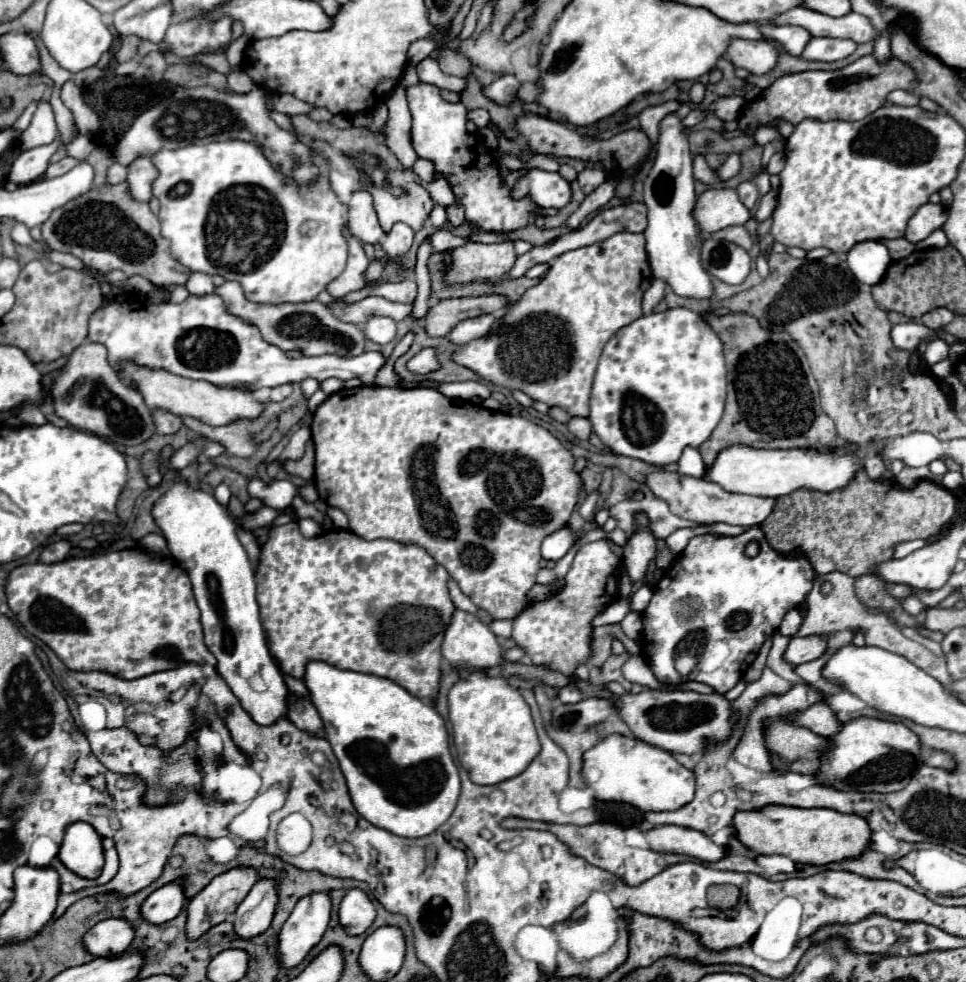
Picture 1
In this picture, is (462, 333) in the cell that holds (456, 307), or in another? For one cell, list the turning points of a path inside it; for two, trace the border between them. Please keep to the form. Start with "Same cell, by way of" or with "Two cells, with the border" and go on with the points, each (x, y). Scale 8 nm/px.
Two cells, with the border (446, 337), (461, 320), (502, 312)

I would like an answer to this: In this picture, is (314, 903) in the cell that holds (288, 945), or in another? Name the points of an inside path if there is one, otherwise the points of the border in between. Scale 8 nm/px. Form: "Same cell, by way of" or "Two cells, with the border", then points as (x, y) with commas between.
Same cell, by way of (312, 919)

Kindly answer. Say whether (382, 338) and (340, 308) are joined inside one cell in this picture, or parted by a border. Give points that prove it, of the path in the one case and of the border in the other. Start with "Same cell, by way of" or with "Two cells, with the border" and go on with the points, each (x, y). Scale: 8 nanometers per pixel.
Two cells, with the border (363, 328), (363, 325), (369, 319), (369, 316), (374, 315), (388, 316), (390, 319), (396, 321), (396, 323)

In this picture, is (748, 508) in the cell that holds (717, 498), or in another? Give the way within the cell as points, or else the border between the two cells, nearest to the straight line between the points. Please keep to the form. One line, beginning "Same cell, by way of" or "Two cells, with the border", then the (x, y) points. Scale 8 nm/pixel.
Same cell, by way of (731, 503)

